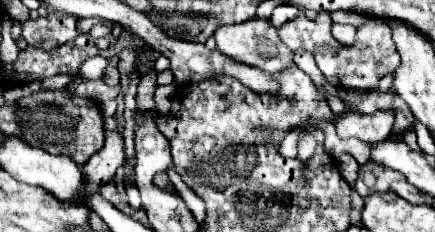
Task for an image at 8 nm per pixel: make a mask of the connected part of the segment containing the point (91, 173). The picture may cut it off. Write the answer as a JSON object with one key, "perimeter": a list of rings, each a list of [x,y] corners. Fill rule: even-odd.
{"perimeter":[[[114,131],[106,135],[104,147],[98,153],[94,153],[82,167],[82,173],[88,179],[88,195],[96,193],[102,183],[112,181],[122,163],[124,163],[124,145],[122,137]]]}

